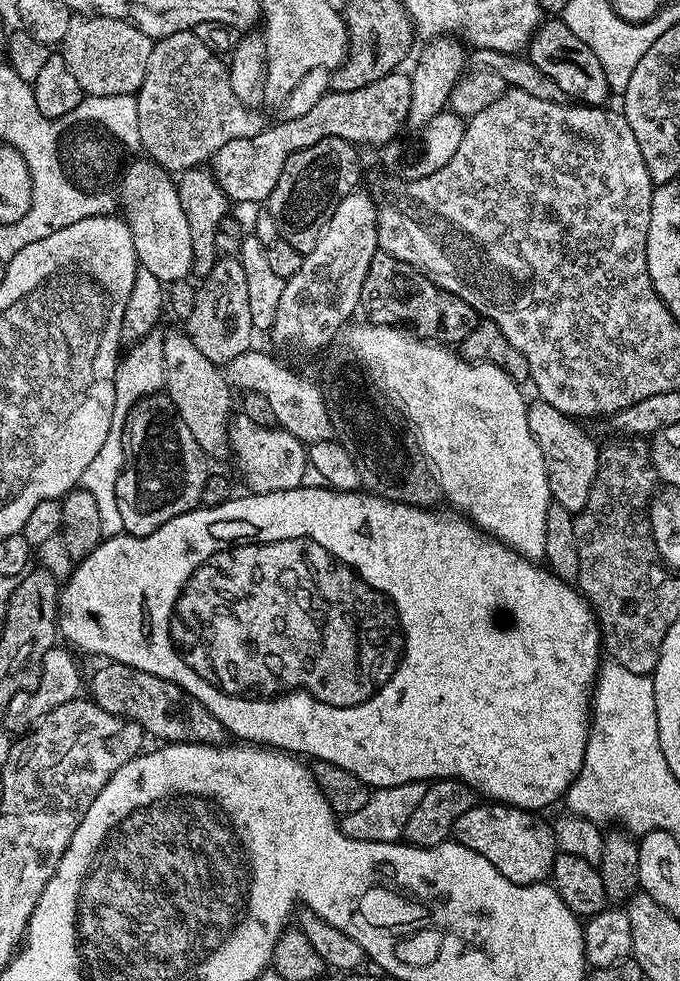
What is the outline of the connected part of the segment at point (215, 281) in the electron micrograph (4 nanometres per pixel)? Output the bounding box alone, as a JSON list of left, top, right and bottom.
[186,254,253,366]

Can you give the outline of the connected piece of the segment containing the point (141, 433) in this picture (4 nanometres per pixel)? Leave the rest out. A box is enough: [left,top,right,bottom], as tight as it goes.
[116,391,210,536]

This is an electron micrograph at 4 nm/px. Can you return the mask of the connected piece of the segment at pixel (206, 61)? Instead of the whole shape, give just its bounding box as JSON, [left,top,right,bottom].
[135,31,266,174]

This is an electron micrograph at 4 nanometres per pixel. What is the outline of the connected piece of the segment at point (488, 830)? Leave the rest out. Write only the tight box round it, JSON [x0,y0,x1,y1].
[454,802,558,884]

